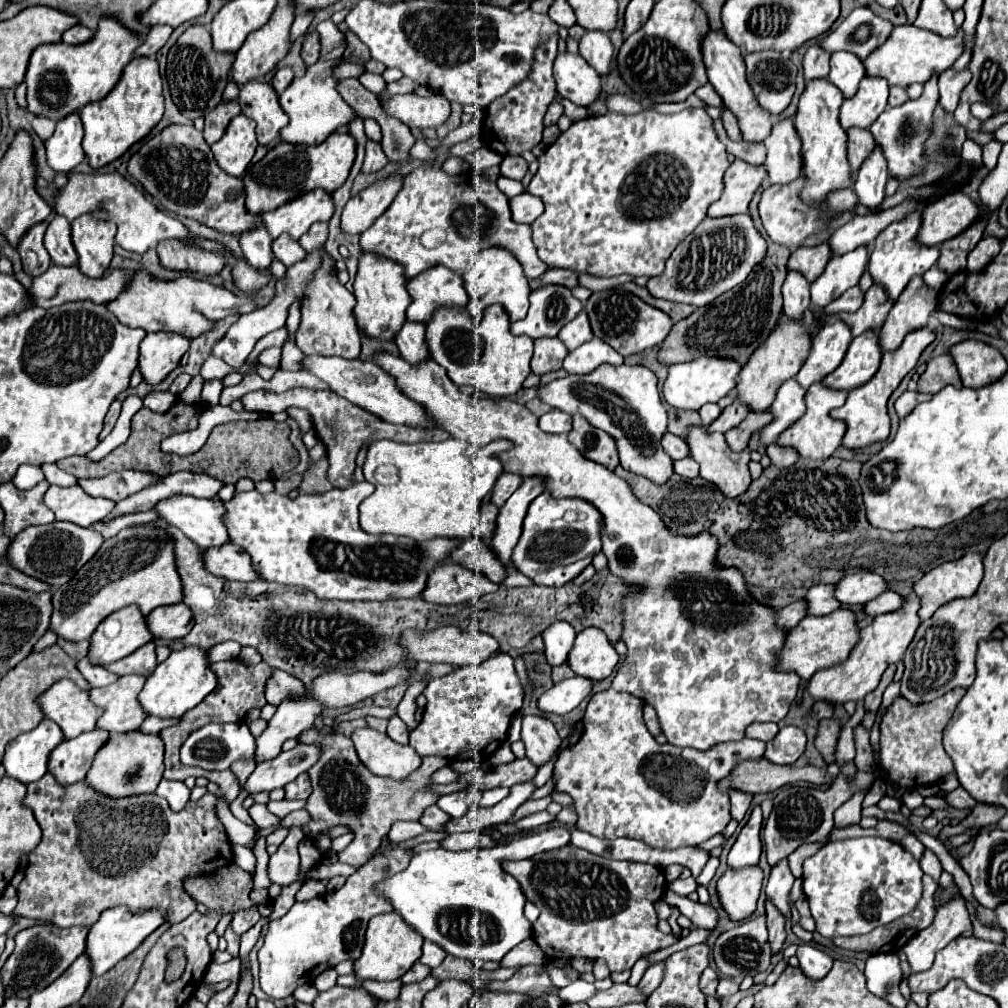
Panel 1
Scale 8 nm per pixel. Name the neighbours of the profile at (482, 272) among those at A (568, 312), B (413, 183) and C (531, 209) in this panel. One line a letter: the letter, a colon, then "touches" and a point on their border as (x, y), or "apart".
A: touches (527, 309)
B: touches (509, 252)
C: apart

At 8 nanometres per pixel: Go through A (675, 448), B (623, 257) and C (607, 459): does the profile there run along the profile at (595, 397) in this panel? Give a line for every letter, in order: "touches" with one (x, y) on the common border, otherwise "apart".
A: touches (663, 448)
B: apart
C: touches (601, 430)

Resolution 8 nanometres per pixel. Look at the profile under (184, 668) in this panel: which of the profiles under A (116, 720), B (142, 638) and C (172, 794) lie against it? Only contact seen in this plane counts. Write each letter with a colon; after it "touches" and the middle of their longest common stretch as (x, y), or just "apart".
A: touches (138, 698)
B: apart
C: apart

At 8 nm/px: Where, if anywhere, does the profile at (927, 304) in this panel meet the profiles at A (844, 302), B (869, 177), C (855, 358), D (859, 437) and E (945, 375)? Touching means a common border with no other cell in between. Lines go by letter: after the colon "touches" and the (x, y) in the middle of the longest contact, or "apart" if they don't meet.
A: apart
B: apart
C: touches (879, 341)
D: touches (903, 338)
E: apart

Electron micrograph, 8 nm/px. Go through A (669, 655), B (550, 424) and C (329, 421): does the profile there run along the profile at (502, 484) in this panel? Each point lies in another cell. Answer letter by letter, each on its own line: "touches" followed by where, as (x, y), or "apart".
A: touches (514, 473)
B: apart
C: apart

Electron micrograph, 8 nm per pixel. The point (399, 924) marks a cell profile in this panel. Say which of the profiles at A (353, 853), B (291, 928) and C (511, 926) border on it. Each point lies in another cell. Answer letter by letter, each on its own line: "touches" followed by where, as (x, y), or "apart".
A: apart
B: touches (366, 930)
C: touches (409, 924)

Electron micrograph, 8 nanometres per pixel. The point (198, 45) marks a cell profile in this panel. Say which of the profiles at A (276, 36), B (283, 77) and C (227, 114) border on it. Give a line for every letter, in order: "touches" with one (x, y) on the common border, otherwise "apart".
A: touches (231, 65)
B: apart
C: touches (211, 110)

